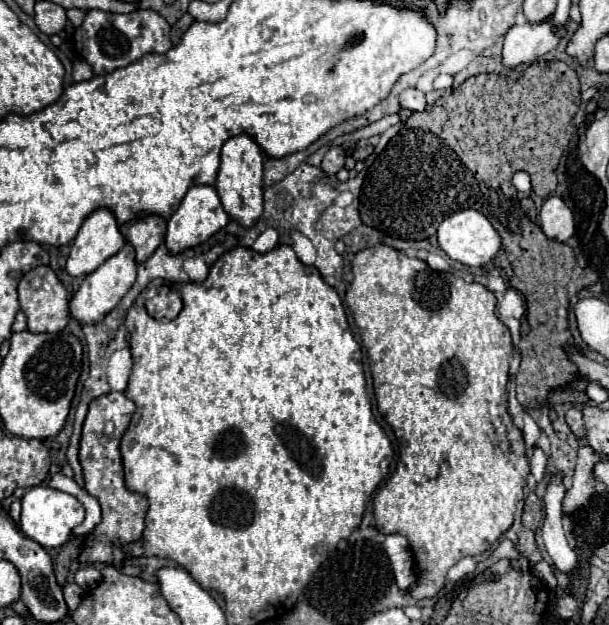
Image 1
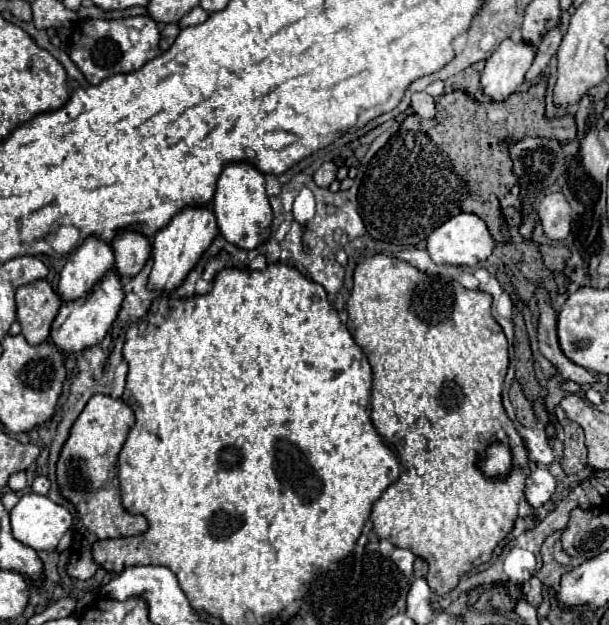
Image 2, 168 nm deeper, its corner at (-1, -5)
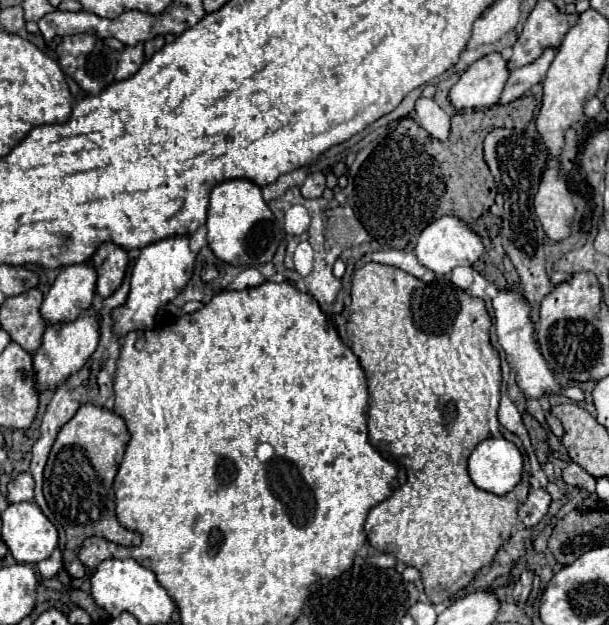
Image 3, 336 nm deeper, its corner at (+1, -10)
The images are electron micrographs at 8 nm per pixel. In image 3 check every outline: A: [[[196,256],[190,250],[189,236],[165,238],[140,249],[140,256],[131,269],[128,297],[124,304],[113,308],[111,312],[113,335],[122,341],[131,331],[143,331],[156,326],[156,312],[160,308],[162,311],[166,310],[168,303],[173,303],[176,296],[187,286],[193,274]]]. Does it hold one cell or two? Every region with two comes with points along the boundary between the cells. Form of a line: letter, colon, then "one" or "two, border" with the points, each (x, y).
A: one

